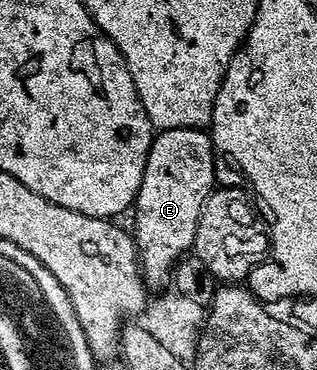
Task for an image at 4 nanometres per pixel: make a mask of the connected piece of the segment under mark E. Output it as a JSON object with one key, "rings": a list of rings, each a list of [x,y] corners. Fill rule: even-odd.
{"rings":[[[199,127],[170,129],[159,132],[153,138],[152,148],[148,151],[146,169],[142,173],[142,185],[136,194],[134,204],[136,220],[133,221],[132,227],[130,226],[131,234],[136,240],[138,271],[145,288],[167,288],[171,284],[176,264],[189,254],[198,229],[198,217],[202,213],[202,205],[214,190],[212,182],[216,179],[216,167],[212,164],[212,159],[214,160],[214,148],[211,134]]]}

